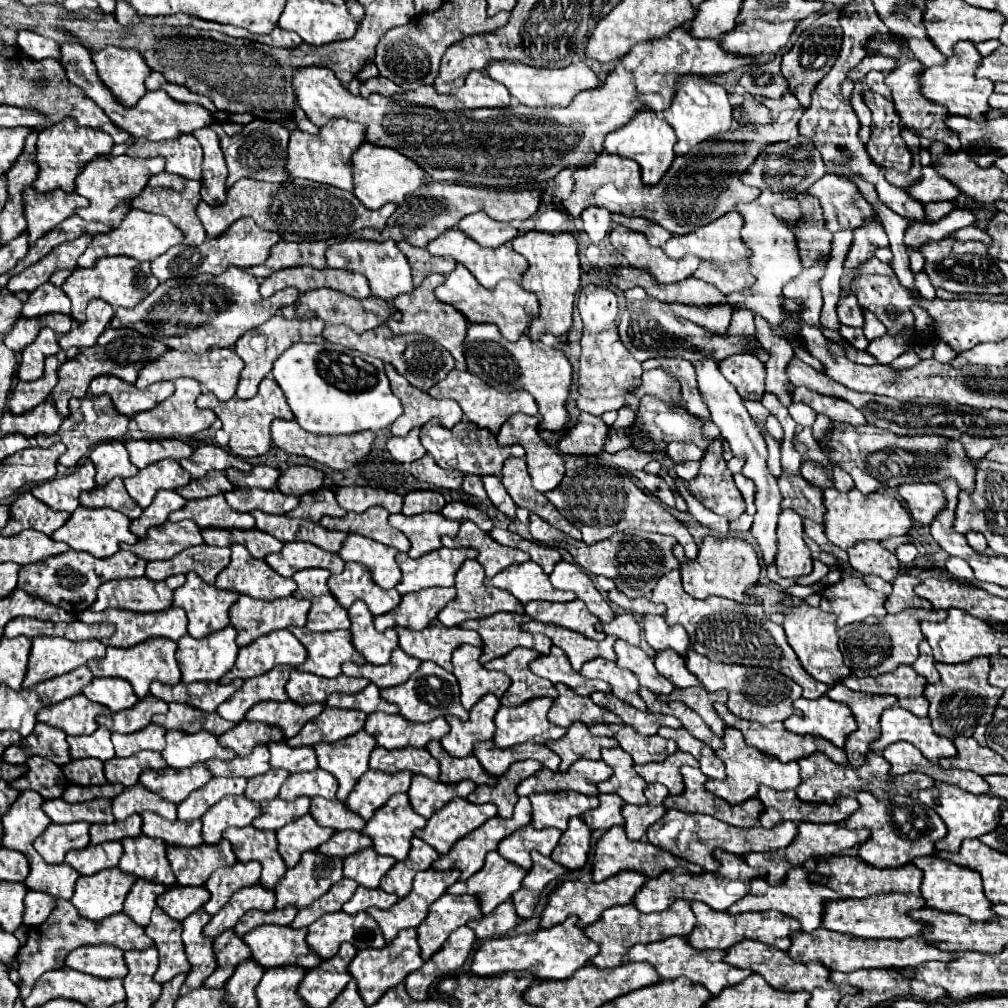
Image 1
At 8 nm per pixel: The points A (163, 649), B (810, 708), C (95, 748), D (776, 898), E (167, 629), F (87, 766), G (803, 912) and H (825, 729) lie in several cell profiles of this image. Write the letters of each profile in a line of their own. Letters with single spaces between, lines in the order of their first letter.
A
B H
C
D G
E
F

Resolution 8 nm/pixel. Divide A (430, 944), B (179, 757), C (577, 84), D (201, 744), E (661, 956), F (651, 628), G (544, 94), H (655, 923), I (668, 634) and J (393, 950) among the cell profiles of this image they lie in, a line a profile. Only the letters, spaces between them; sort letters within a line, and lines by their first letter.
A
B D
C G
E
F I
H
J

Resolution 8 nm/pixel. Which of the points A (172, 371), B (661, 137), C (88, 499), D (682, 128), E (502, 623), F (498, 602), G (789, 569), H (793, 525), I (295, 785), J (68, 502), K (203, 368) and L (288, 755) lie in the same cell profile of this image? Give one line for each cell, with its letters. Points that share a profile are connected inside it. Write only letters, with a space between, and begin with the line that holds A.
A K
B
C
D
E
F
G H
I
J
L

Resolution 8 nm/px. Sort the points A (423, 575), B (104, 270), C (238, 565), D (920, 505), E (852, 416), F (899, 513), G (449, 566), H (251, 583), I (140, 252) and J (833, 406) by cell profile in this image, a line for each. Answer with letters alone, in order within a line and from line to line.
A G
B
C H
D
E J
F
I

